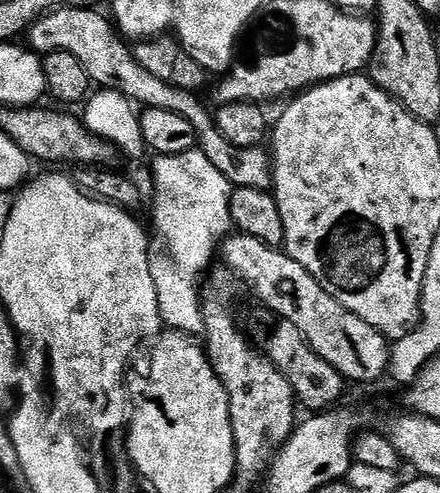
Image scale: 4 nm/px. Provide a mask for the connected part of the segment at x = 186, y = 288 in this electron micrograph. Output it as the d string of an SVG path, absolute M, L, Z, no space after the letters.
M199 148L181 155L155 156L152 165L154 203L152 205L152 240L150 243L150 266L152 284L156 286L156 303L160 303L160 319L167 330L185 333L187 337L201 338L206 332L204 311L198 280L211 268L210 260L216 257L216 250L227 237L231 236L231 195L230 180L211 162Z

